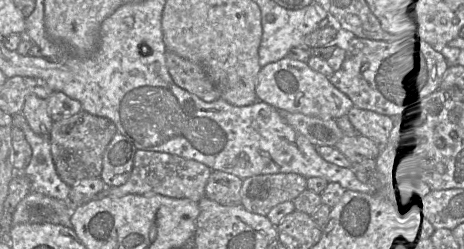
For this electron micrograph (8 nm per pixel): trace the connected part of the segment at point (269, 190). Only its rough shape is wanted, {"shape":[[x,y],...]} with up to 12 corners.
{"shape":[[296,173],[243,179],[241,205],[266,216],[293,201],[307,178]]}

